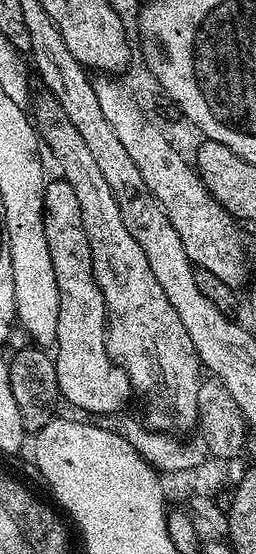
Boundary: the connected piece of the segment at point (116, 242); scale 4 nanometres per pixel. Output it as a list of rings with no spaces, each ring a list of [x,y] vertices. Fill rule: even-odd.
[[[41,92],[37,98],[35,95],[31,99],[30,118],[47,153],[49,150],[53,160],[60,165],[59,177],[68,182],[78,196],[80,219],[90,244],[94,276],[104,297],[104,307],[108,310],[106,341],[109,356],[126,372],[135,401],[140,401],[140,406],[144,409],[143,421],[148,429],[177,436],[191,435],[188,433],[197,429],[198,388],[202,381],[202,363],[190,335],[186,333],[186,328],[182,328],[182,320],[178,320],[174,304],[166,300],[166,292],[162,292],[158,280],[154,280],[154,272],[150,272],[150,264],[146,264],[146,252],[142,252],[142,248],[138,248],[138,240],[130,236],[130,228],[126,228],[126,220],[122,220],[122,212],[118,208],[118,200],[110,184],[106,184],[90,148],[86,148],[86,140],[82,140],[82,136],[78,136],[78,128],[70,124],[70,116],[62,112],[62,104],[58,104],[53,94]]]

